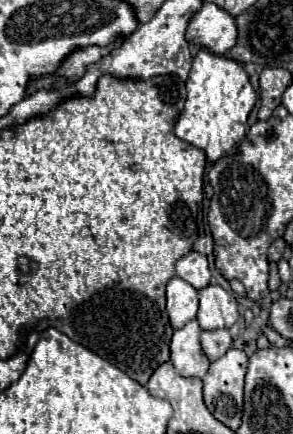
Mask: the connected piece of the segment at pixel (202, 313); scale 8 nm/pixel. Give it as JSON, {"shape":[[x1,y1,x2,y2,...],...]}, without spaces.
{"shape":[[206,286,198,290,200,308,198,308,198,322,202,330,216,330,216,328,230,328,238,320,238,302,234,294,226,292,222,286]]}

